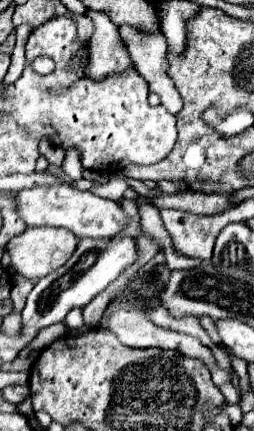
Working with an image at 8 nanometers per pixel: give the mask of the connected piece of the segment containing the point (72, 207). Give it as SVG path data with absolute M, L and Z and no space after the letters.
M66 183L54 187L22 189L16 193L16 201L20 217L26 221L28 227L64 227L70 229L76 237L112 237L118 235L130 223L130 219L124 213L124 207L118 201L98 197L90 191L80 191Z

